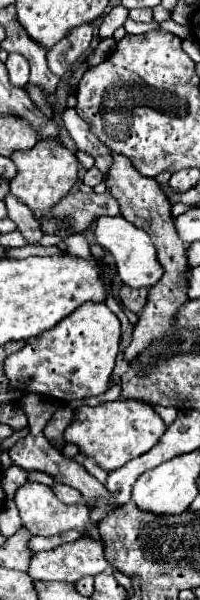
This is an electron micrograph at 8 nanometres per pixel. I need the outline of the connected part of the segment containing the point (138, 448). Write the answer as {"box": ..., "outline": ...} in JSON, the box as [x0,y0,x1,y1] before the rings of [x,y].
{"box":[65,399,165,471],"outline":[[[119,399],[107,401],[97,407],[79,407],[75,409],[73,421],[65,429],[65,443],[73,443],[79,447],[83,457],[91,457],[105,471],[113,471],[123,467],[127,461],[151,451],[159,437],[165,433],[165,425],[161,417],[147,403],[135,399]]]}

